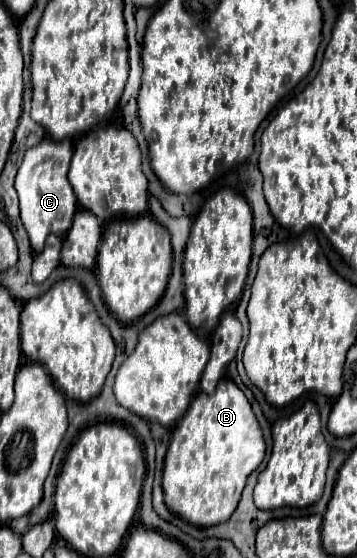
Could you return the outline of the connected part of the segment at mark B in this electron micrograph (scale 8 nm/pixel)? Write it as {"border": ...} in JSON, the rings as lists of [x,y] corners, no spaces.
{"border":[[[222,379],[214,395],[206,395],[204,391],[196,393],[184,417],[178,421],[176,429],[172,431],[172,441],[166,451],[164,475],[162,475],[166,507],[172,513],[180,515],[184,521],[200,527],[210,527],[226,521],[238,505],[248,475],[262,463],[264,453],[266,453],[266,445],[264,445],[260,425],[254,417],[252,405],[248,403],[246,395],[236,387],[232,379]]]}

